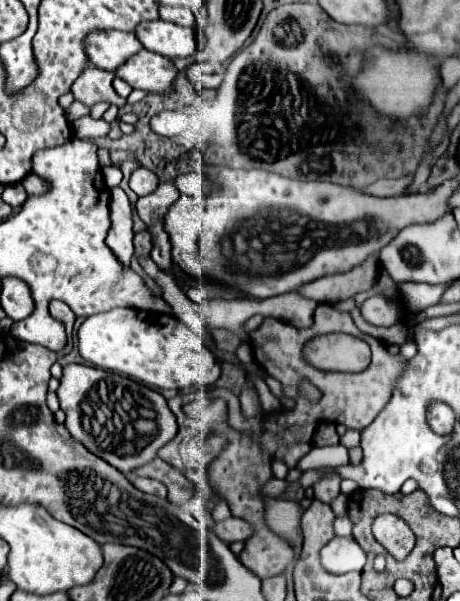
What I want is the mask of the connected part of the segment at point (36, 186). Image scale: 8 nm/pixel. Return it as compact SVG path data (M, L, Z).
M28 175L28 177L22 181L22 185L24 185L24 189L26 189L28 195L38 195L38 193L48 191L46 181L42 181L42 179L36 177L36 175Z

